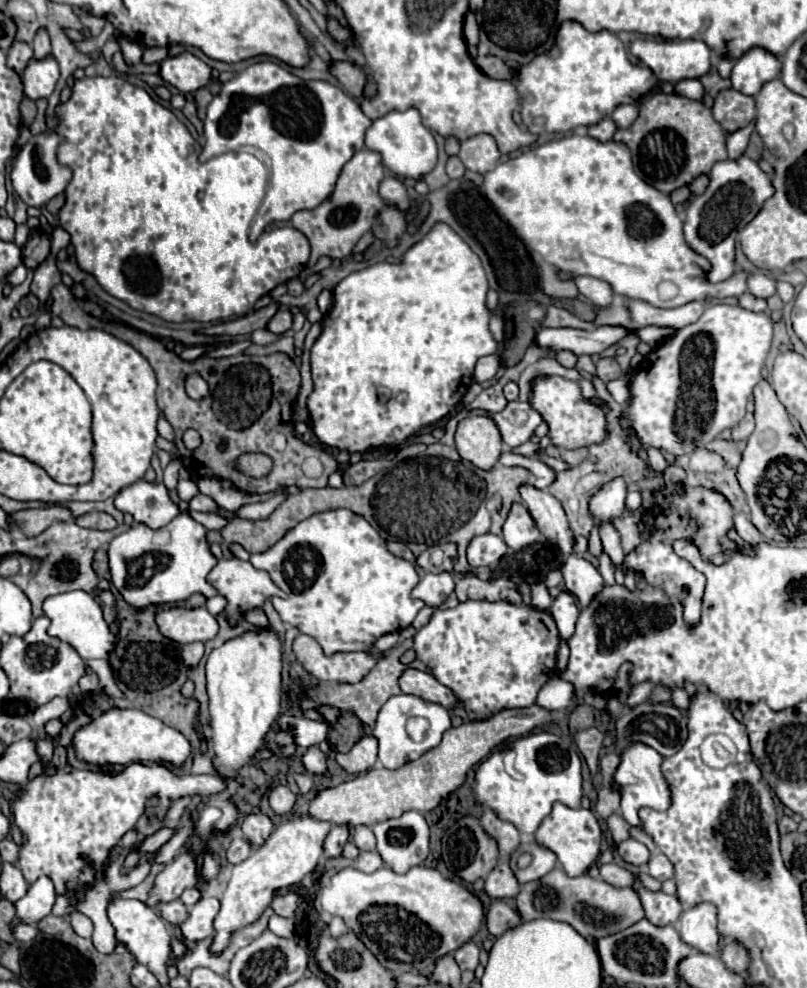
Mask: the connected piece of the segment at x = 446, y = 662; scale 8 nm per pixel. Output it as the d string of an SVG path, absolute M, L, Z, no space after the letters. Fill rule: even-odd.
M468 600L460 602L456 608L436 610L430 622L416 632L414 652L422 660L432 676L454 690L458 700L466 710L476 712L478 716L490 716L506 708L528 708L536 702L536 694L544 682L548 682L556 672L556 650L558 650L558 630L552 616L544 610L530 606L512 606L506 602L480 602Z

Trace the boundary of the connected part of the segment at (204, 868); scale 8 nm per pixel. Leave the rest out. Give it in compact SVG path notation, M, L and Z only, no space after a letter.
M204 854L202 866L200 866L200 876L202 876L204 880L214 880L214 878L218 876L218 872L220 872L220 866L218 866L216 858L210 856L210 854Z

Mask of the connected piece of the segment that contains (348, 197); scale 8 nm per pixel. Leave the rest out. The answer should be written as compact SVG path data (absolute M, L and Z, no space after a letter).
M360 150L352 156L350 162L340 172L340 178L336 182L334 194L324 200L318 208L314 210L300 210L292 216L292 226L300 230L312 246L312 264L320 256L330 256L334 258L346 258L352 254L356 242L366 234L372 224L376 214L382 210L382 198L378 194L378 184L384 178L384 166L380 160L378 152L372 150Z

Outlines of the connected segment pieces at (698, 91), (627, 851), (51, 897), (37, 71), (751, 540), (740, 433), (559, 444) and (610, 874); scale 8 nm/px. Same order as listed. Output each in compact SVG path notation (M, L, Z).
M692 78L692 80L686 80L686 98L692 98L692 100L700 100L704 96L704 88L700 84L700 80Z
M628 838L618 844L618 856L632 866L644 866L650 860L650 850L642 842Z
M42 876L28 886L28 894L22 900L18 900L14 906L18 918L22 918L24 924L36 924L52 912L54 902L56 902L54 882Z
M46 58L42 62L30 60L30 64L26 66L26 70L22 74L26 98L30 98L30 100L48 98L54 92L58 78L60 78L60 70L58 70L58 64L54 58Z
M736 514L734 516L734 528L740 534L740 538L748 544L748 546L758 546L758 542L762 542L762 534L754 528L754 524L744 516L744 514Z
M746 414L744 420L732 428L732 438L734 440L746 440L746 438L750 438L752 432L754 432L754 416Z
M552 374L536 376L532 380L530 406L536 412L540 412L540 416L548 424L548 438L556 448L564 448L564 450L588 448L592 444L602 442L602 438L606 438L606 414L602 406L586 400L582 396L580 384L574 380L552 376Z
M602 864L600 866L600 876L602 876L602 880L606 880L608 884L612 884L612 886L616 886L616 888L626 888L626 886L634 886L634 882L638 880L632 872L630 872L630 868L626 868L626 866L622 866L622 864Z

